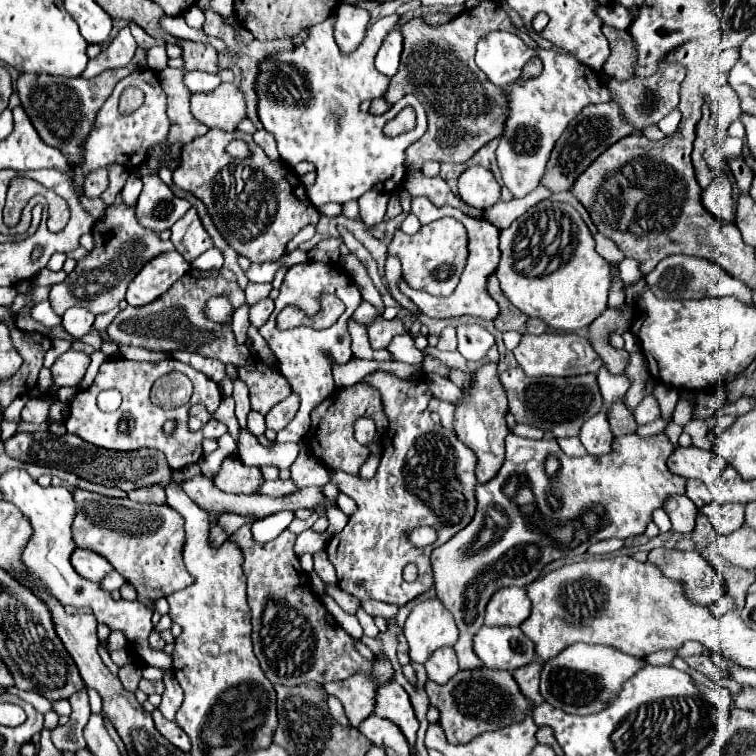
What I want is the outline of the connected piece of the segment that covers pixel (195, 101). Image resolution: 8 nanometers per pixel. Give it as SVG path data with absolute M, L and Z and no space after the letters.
M221 82L213 92L197 92L191 94L191 114L205 126L221 128L221 130L235 130L237 122L245 118L245 100L243 94L237 90L235 84Z

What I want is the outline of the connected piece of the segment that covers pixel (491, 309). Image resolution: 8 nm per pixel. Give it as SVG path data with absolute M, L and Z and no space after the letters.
M419 196L419 198L413 198L411 202L411 212L419 218L421 224L431 224L433 220L439 220L443 216L453 216L455 220L459 220L465 228L467 228L467 236L469 236L469 258L467 258L467 266L461 274L461 282L459 286L455 288L455 292L447 298L433 298L429 294L423 294L423 292L417 292L413 288L407 286L407 282L401 278L399 280L399 290L429 318L459 318L459 316L473 316L473 318L483 318L483 320L493 320L497 314L499 314L499 306L495 304L495 300L487 294L485 290L485 284L487 284L487 278L495 272L497 268L497 262L499 262L499 230L489 224L487 220L483 218L469 218L467 214L463 214L461 210L457 208L437 208L431 204L429 198L425 196Z

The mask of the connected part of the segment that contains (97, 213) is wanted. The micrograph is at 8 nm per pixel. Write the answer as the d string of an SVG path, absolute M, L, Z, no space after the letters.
M81 196L81 204L83 204L83 208L85 208L95 220L99 220L99 218L103 216L103 212L105 212L103 200L87 200L85 196Z

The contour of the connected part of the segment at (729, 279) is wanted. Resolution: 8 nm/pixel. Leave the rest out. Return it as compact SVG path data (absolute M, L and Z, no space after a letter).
M675 254L669 258L663 258L647 276L645 282L651 286L653 294L657 298L713 298L713 296L735 296L747 306L755 306L751 298L751 290L737 278L733 278L727 270L717 266L711 260L697 258L697 256L687 256L687 254Z

